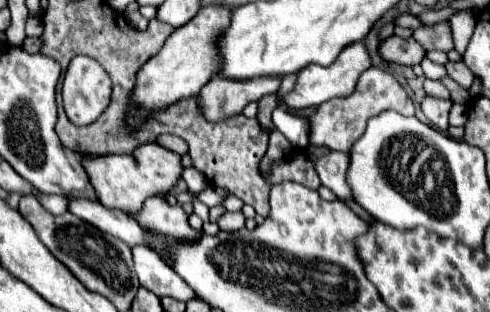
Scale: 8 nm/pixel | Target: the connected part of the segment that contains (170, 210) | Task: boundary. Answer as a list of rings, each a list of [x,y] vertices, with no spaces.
[[[150,197],[132,217],[138,219],[140,225],[152,227],[162,235],[172,237],[172,241],[190,241],[192,237],[198,237],[198,231],[190,229],[188,215],[182,211],[182,207],[168,205],[164,197]]]

